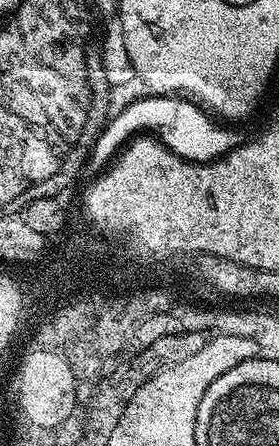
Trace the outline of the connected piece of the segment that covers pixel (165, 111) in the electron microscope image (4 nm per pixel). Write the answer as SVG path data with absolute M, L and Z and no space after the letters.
M158 94L132 100L100 133L85 164L84 174L86 176L89 174L90 177L98 176L127 142L144 133L153 134L161 144L186 161L217 160L222 154L229 153L237 145L242 144L243 136L233 129L222 128L216 123L219 124L188 98Z

